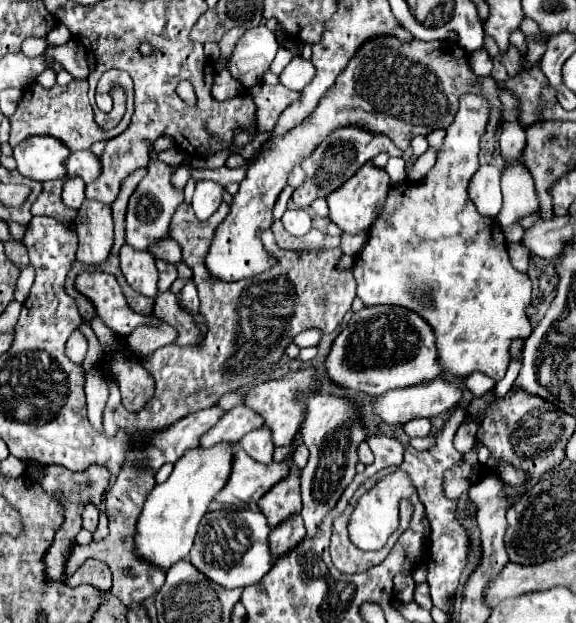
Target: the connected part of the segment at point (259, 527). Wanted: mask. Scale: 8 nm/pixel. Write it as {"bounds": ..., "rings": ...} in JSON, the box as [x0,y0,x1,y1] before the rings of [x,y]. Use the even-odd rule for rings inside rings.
{"bounds":[190,510,272,588],"rings":[[[244,510],[232,512],[208,512],[198,528],[194,546],[190,550],[190,562],[206,574],[210,580],[224,588],[244,588],[256,584],[272,566],[268,550],[268,522],[260,512],[246,510],[246,528],[244,528]]]}

